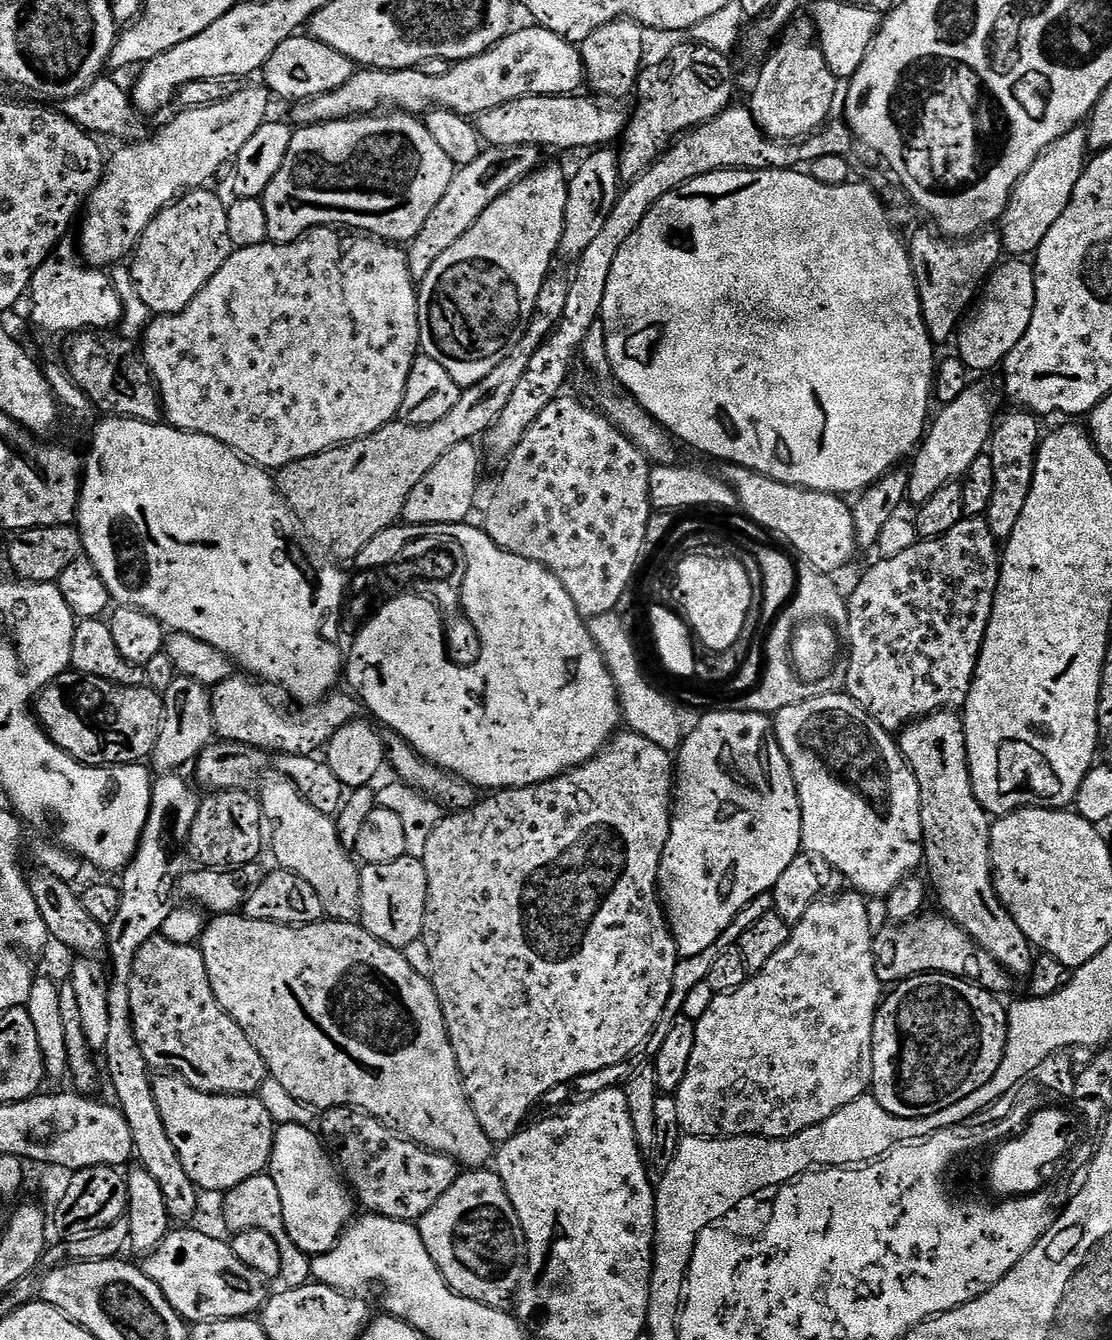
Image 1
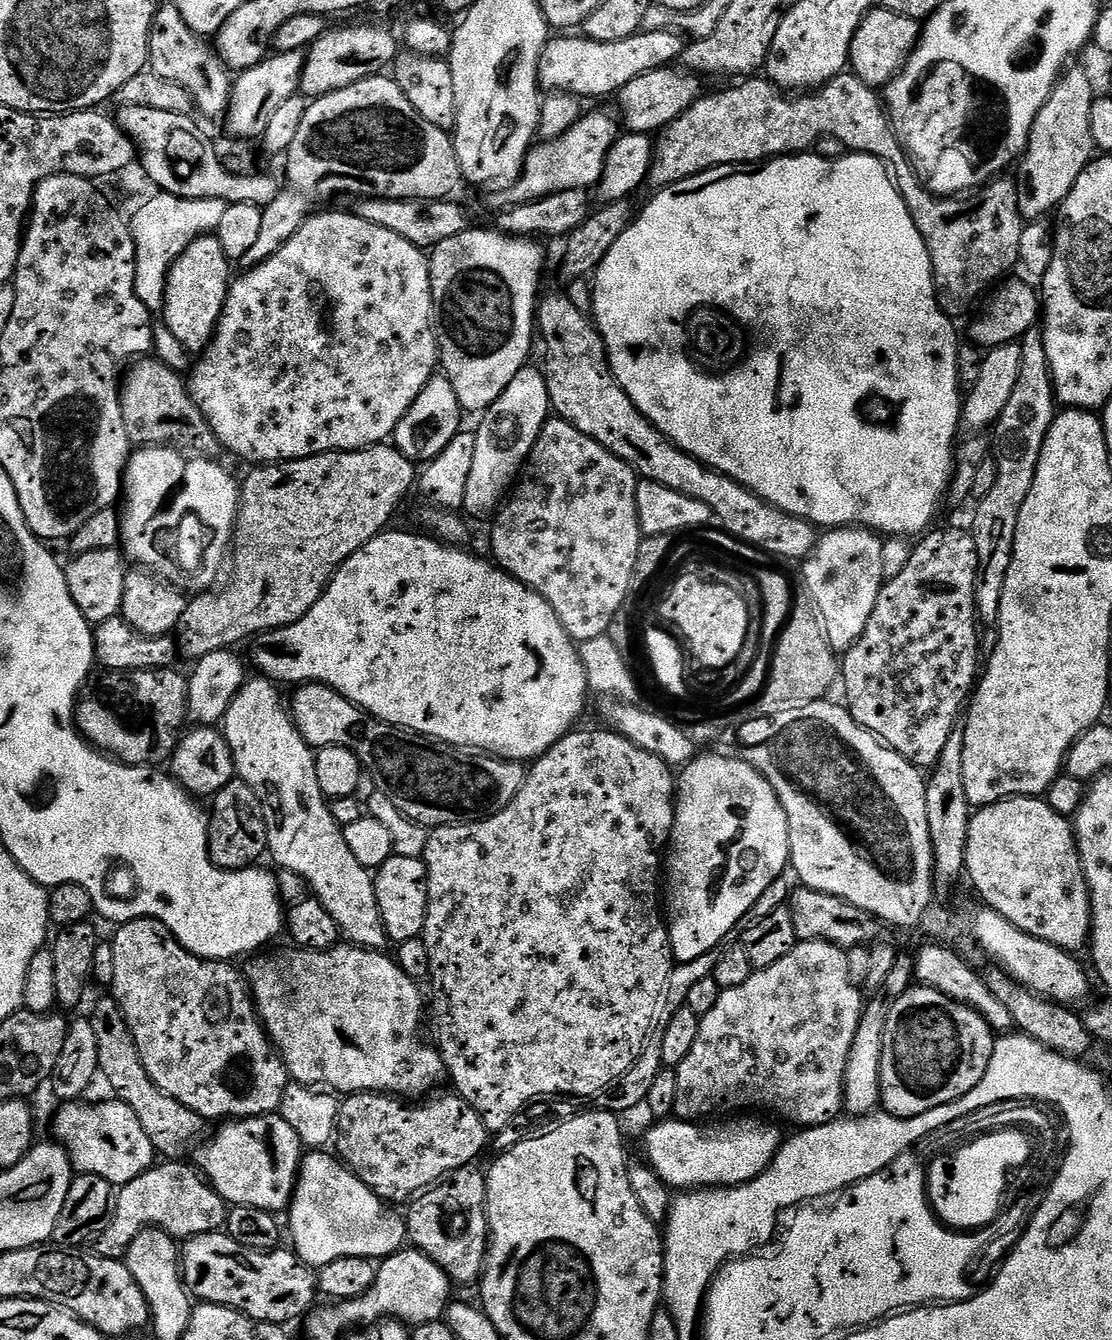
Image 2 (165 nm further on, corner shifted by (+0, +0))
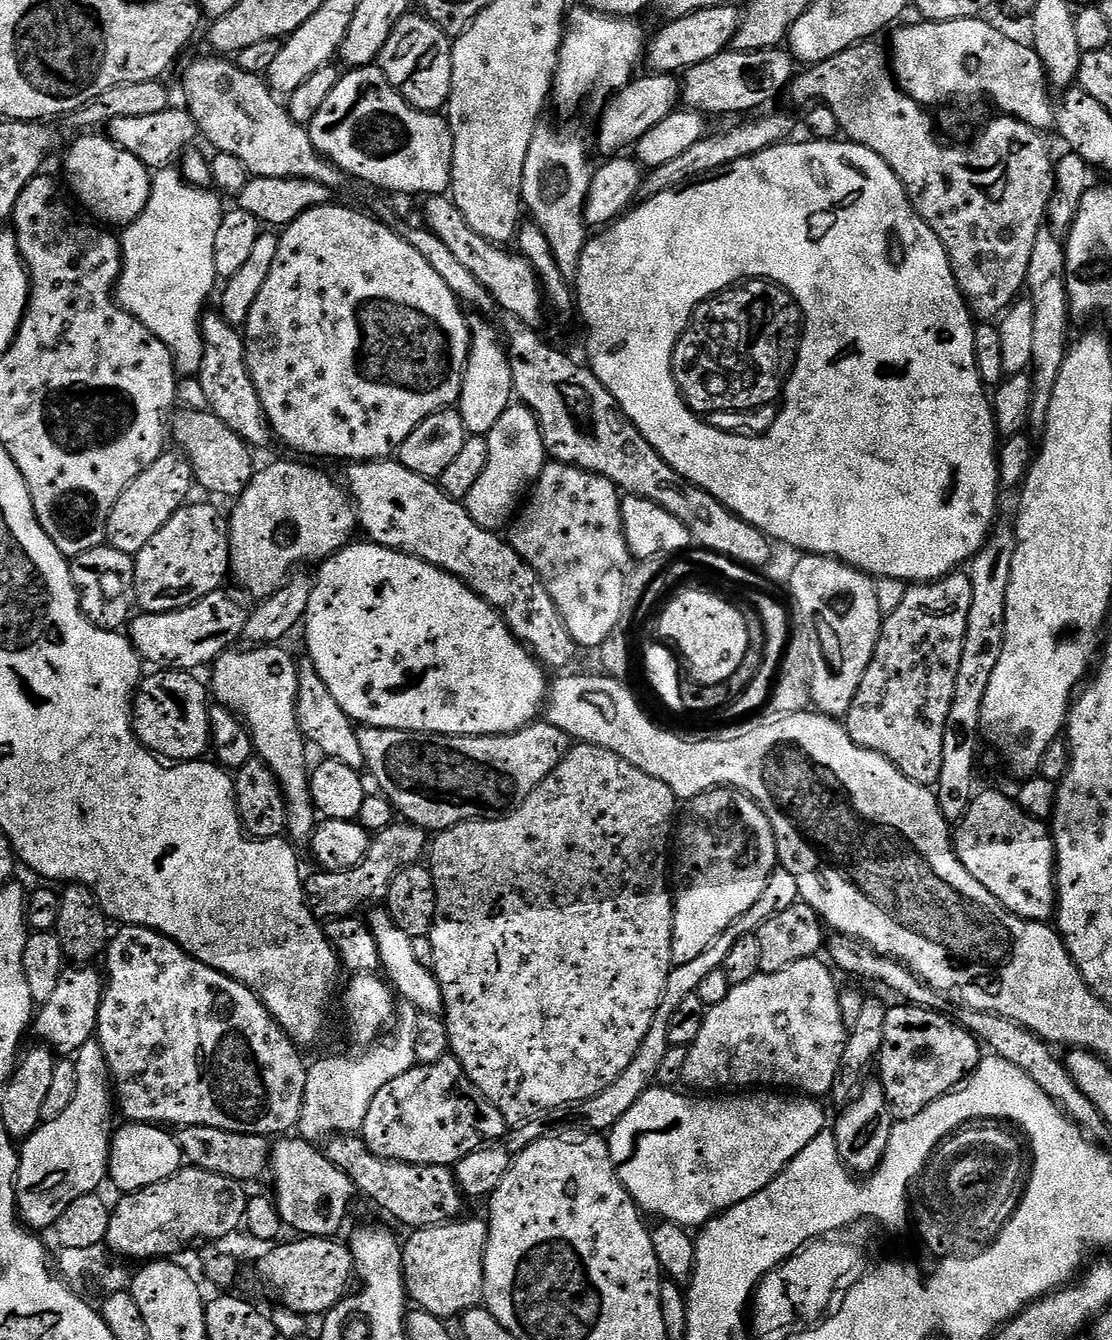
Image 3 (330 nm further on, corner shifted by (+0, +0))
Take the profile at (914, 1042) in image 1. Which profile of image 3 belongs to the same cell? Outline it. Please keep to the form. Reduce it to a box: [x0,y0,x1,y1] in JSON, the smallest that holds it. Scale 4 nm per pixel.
[878,1006,982,1120]

